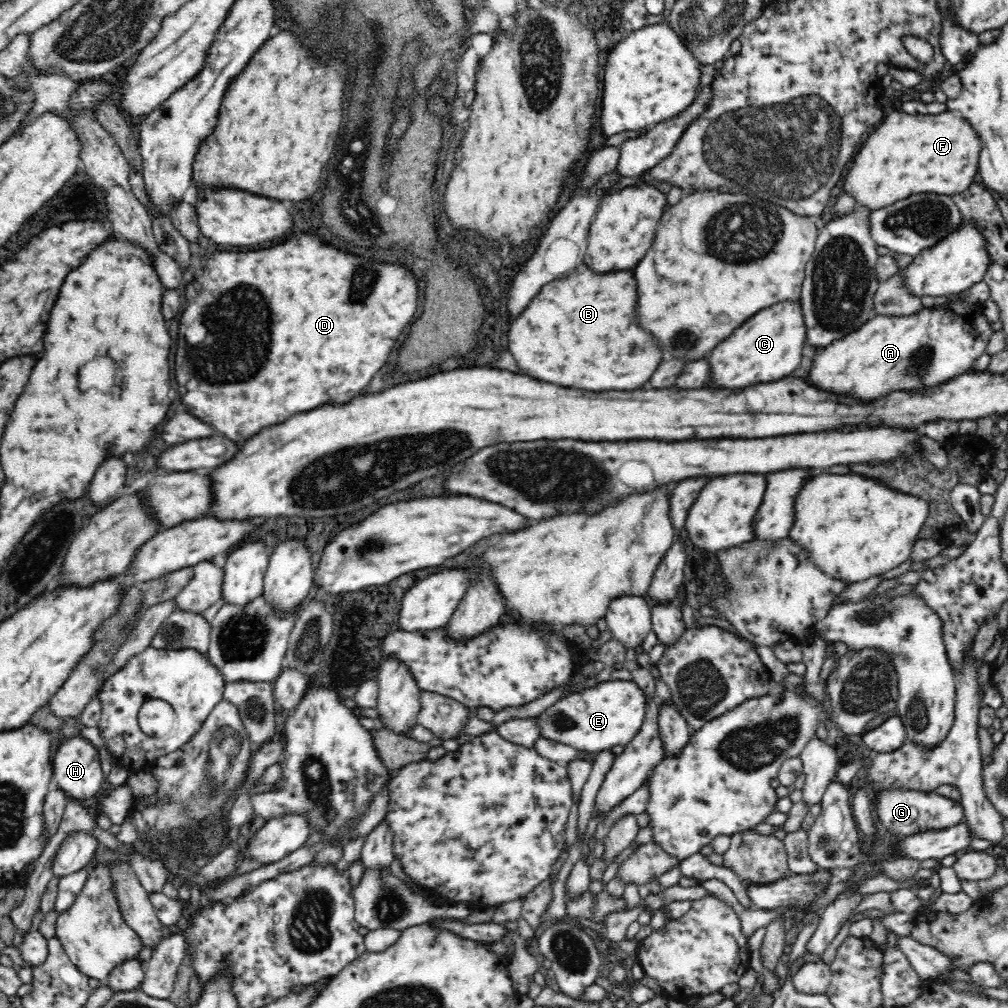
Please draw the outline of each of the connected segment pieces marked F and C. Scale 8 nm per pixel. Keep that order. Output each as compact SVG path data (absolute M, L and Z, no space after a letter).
M902 110L893 111L874 129L874 132L866 138L866 142L862 144L862 148L858 150L858 154L854 156L854 162L844 178L844 194L850 194L851 198L854 198L857 208L864 210L868 208L871 212L878 210L878 208L886 208L902 198L908 198L912 194L923 194L923 193L933 193L942 194L952 197L956 194L964 193L975 181L978 179L978 154L980 154L980 139L976 137L976 131L970 127L970 124L966 123L960 114L955 111L946 111L937 115L911 115Z
M786 302L774 304L772 308L766 308L751 316L742 326L739 326L730 336L724 340L710 354L708 354L708 367L710 376L704 384L708 384L714 390L732 390L732 388L746 388L760 382L774 382L784 376L790 376L798 366L803 354L803 344L807 340L807 328L804 315L799 304Z

